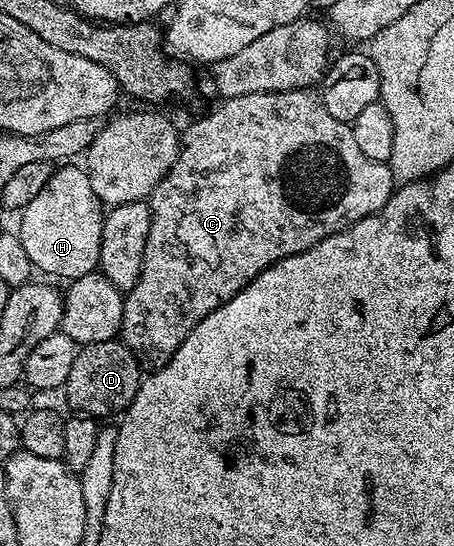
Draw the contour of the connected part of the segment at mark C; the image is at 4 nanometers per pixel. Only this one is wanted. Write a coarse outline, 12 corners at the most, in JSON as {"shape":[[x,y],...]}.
{"shape":[[315,88],[198,118],[119,332],[161,369],[274,263],[379,213]]}

